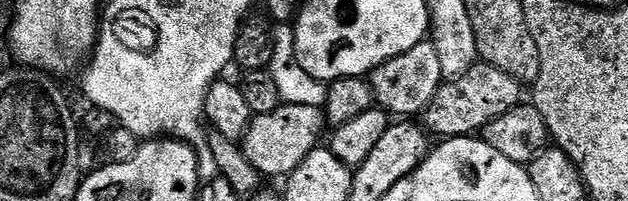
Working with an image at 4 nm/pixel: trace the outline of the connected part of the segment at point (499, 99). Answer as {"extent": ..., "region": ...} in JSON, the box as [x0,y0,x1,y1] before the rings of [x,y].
{"extent":[422,62,522,138],"region":[[[478,62],[459,80],[445,80],[438,94],[426,106],[422,113],[422,127],[425,132],[436,138],[451,138],[453,136],[475,137],[483,133],[484,128],[494,122],[494,118],[502,118],[510,110],[522,103],[522,86],[506,70],[498,70],[498,66]]]}

